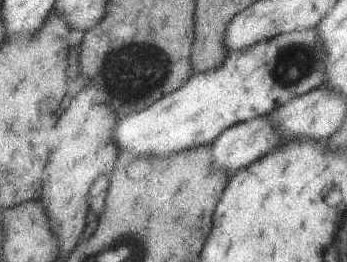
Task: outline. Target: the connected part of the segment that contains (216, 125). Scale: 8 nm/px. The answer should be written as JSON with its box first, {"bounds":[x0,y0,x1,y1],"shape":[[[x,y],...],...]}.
{"bounds":[112,28,326,157],"shape":[[[316,28],[287,32],[254,43],[254,46],[250,45],[246,49],[231,51],[220,67],[210,69],[206,73],[193,73],[186,84],[156,101],[154,105],[150,105],[144,111],[120,118],[112,133],[114,143],[118,145],[119,152],[130,151],[138,157],[160,157],[211,145],[226,129],[271,113],[277,106],[288,104],[294,97],[302,96],[321,86],[326,77],[322,69],[324,59],[326,51],[322,51],[322,43],[318,43]]]}

